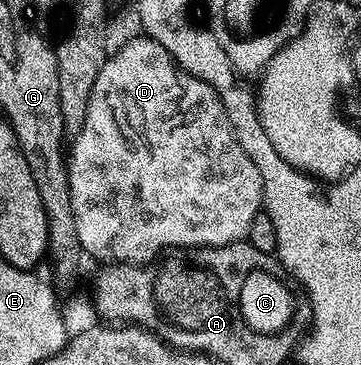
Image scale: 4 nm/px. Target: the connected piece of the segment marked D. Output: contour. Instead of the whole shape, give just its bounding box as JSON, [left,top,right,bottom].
[68,36,263,267]

